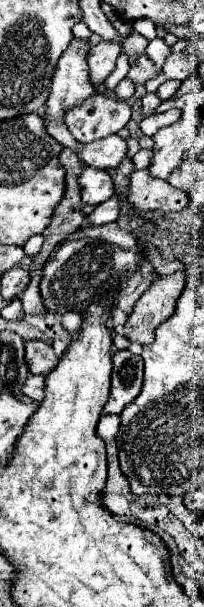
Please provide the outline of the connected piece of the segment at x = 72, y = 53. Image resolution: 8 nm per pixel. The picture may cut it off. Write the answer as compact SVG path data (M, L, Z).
M73 37L69 47L59 57L59 63L51 79L47 111L43 117L45 121L61 119L71 105L79 105L79 101L95 93L91 81L87 79L89 75L87 53L89 53L89 41Z

